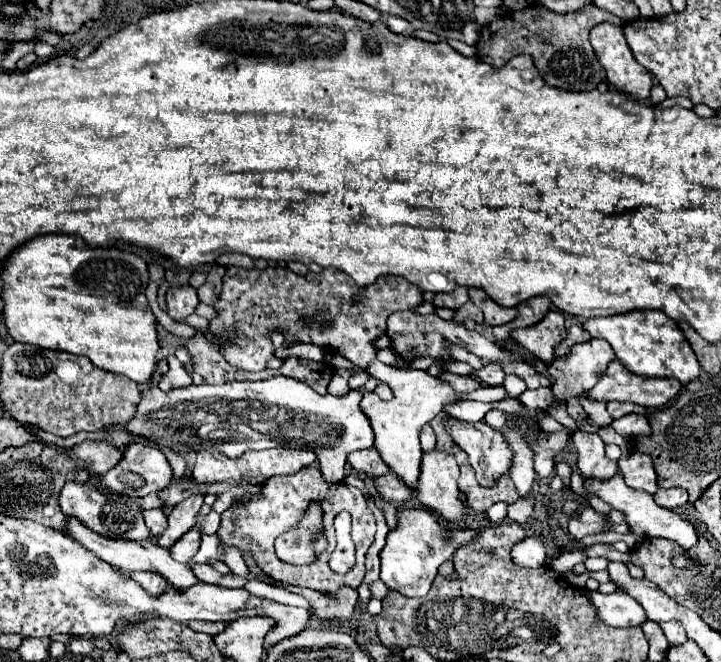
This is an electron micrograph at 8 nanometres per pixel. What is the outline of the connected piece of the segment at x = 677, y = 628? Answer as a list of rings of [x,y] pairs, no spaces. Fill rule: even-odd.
[[[671,621],[671,623],[663,623],[661,627],[663,627],[663,633],[665,633],[665,637],[667,637],[667,641],[669,641],[671,645],[679,645],[679,643],[687,641],[685,629],[681,627],[681,623],[679,623],[679,621]]]

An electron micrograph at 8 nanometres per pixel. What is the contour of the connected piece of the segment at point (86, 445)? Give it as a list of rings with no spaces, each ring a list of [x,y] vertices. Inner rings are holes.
[[[107,441],[77,443],[71,449],[71,453],[81,465],[85,465],[87,469],[91,469],[97,475],[103,475],[111,467],[115,467],[121,461],[121,455],[123,455],[123,451],[119,447],[111,447]]]

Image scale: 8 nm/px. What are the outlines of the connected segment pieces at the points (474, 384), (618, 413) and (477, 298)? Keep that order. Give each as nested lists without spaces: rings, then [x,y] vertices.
[[[449,371],[439,373],[439,379],[447,379],[447,383],[451,383],[451,387],[455,387],[455,391],[459,391],[459,393],[471,393],[481,385],[471,375],[457,375],[457,373],[449,373]]]
[[[619,401],[607,403],[607,411],[609,411],[611,419],[619,419],[619,417],[629,415],[629,413],[647,413],[647,409],[641,407],[641,405],[635,405],[635,403],[619,403]]]
[[[469,289],[469,297],[471,301],[483,311],[485,315],[485,323],[495,327],[495,325],[503,325],[509,323],[511,319],[517,317],[517,309],[505,309],[501,305],[497,305],[493,299],[489,299],[481,289]]]

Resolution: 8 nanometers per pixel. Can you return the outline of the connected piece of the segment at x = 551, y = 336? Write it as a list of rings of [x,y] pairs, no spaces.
[[[549,311],[543,321],[527,329],[515,329],[511,333],[511,339],[515,339],[523,349],[527,349],[545,363],[555,357],[553,349],[563,337],[567,337],[567,331],[563,327],[563,315],[559,311]]]

